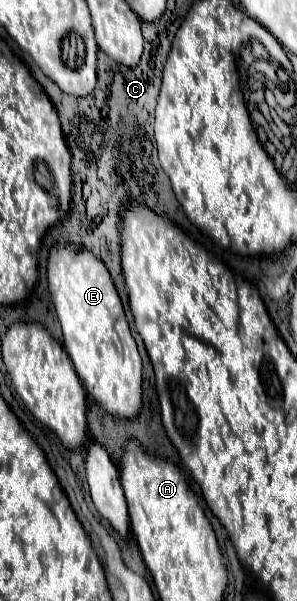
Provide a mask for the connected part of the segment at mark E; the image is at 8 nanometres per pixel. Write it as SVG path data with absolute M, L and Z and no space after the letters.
M56 245L48 257L48 287L62 325L64 349L82 385L110 415L134 417L142 407L142 359L106 265L84 247Z

